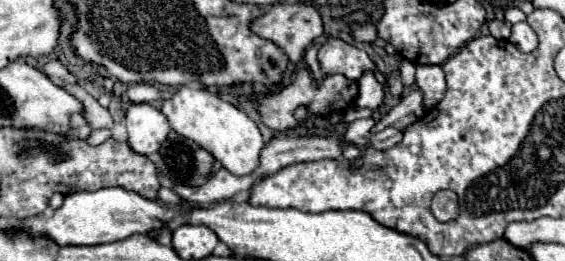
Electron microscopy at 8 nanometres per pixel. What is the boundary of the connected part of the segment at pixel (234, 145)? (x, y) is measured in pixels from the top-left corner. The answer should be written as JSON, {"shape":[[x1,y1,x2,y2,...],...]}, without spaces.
{"shape":[[179,86,171,98,163,100,161,112,169,118,171,128,177,134,197,142,201,148,213,154,231,174,243,176,247,172,253,172,255,164,259,164,259,152,265,142,257,124,243,110,221,100,215,92,201,86]]}

